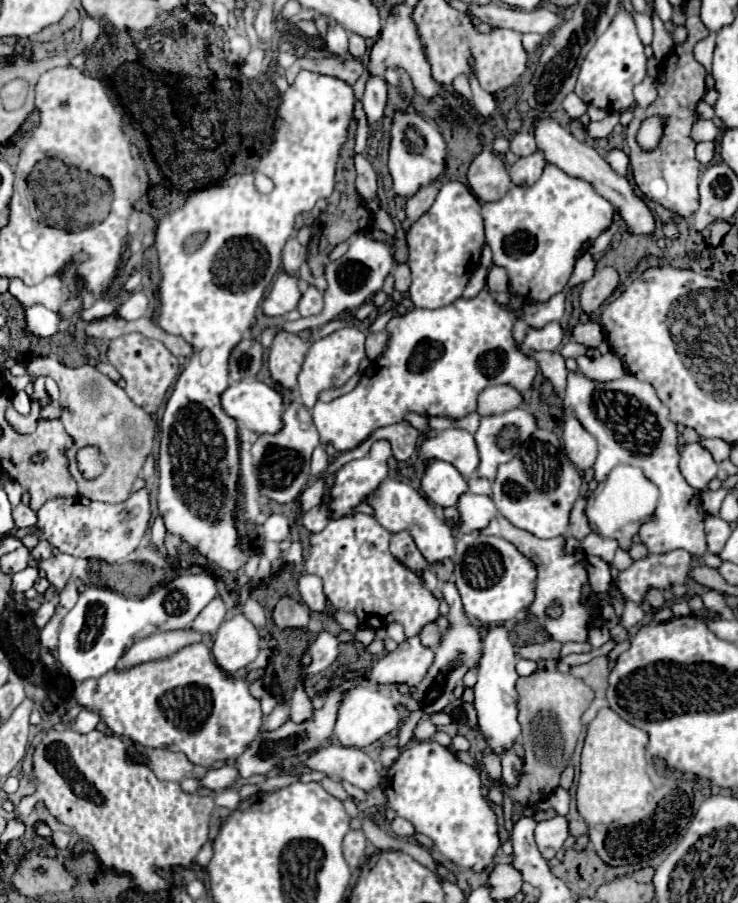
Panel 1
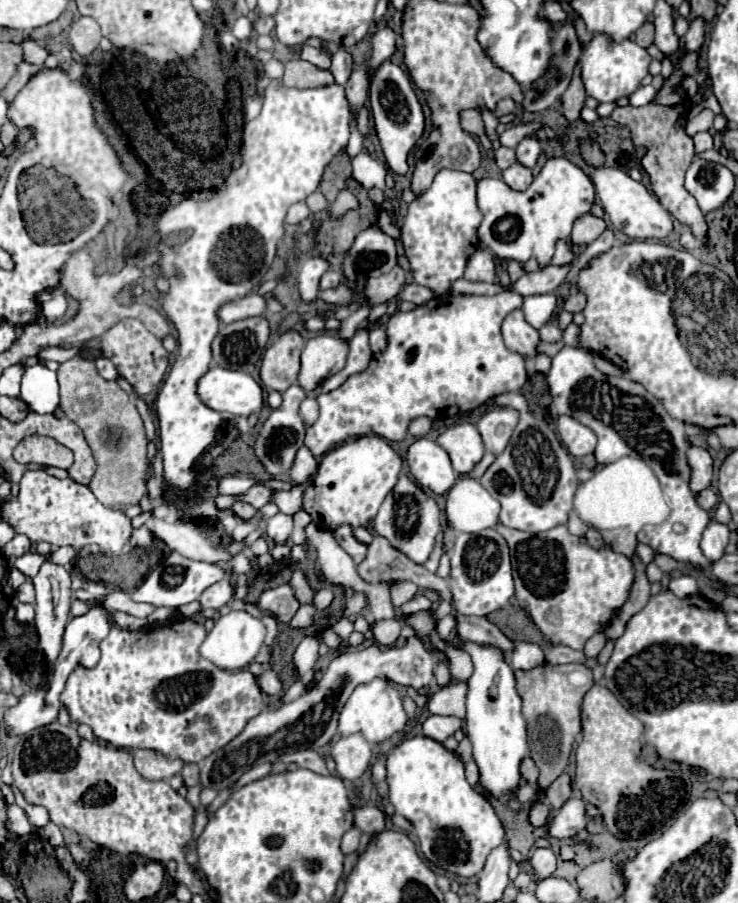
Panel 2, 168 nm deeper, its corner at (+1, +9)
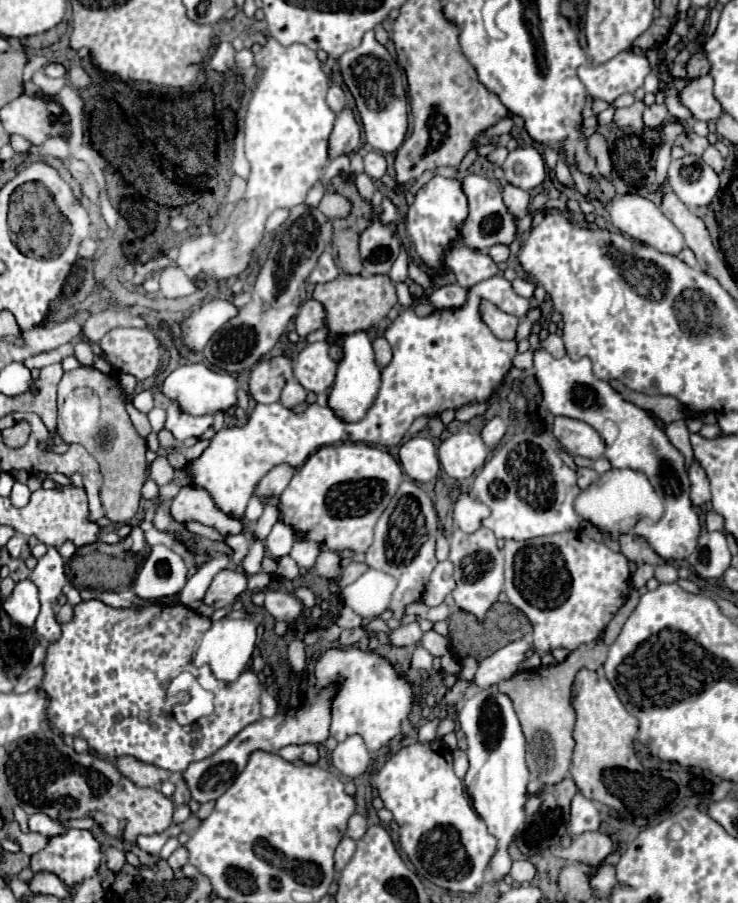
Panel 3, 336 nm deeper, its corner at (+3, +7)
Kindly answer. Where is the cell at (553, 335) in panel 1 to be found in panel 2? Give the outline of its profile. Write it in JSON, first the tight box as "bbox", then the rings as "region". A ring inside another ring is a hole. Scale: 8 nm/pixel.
{"bbox":[539,322,561,342],"region":[[[547,322],[547,324],[539,330],[539,336],[541,336],[541,340],[545,340],[545,342],[559,342],[559,340],[561,340],[561,330],[559,330],[559,326],[557,326],[555,322]]]}

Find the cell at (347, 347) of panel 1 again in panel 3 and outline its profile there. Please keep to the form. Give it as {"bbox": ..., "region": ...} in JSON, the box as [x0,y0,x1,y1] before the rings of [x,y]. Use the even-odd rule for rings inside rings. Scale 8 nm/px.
{"bbox":[293,342,337,394],"region":[[[327,342],[307,344],[297,356],[293,372],[305,390],[311,390],[315,394],[325,392],[333,384],[337,374],[337,362],[329,356],[329,344]]]}

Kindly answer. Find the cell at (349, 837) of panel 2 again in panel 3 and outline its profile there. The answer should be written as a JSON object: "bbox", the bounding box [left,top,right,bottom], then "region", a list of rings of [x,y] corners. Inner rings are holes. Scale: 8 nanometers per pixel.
{"bbox":[335,836,357,870],"region":[[[345,836],[335,850],[335,870],[343,870],[347,866],[347,862],[351,860],[351,856],[355,854],[355,850],[357,850],[357,842],[353,838]]]}

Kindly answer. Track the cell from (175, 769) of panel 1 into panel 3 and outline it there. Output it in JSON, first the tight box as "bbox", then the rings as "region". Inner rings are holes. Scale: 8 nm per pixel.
{"bbox":[117,756,171,786],"region":[[[123,756],[117,760],[117,766],[123,776],[133,780],[137,786],[157,786],[165,780],[169,780],[171,772],[157,768],[153,764],[145,764],[133,756]]]}

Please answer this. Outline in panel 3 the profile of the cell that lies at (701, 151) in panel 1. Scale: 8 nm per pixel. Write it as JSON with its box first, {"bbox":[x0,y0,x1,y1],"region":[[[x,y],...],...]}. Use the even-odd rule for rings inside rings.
{"bbox":[681,132,709,156],"region":[[[687,132],[685,138],[683,138],[683,144],[681,144],[689,154],[695,154],[695,156],[701,156],[705,152],[705,148],[709,146],[707,138],[703,136],[697,136],[695,132]]]}

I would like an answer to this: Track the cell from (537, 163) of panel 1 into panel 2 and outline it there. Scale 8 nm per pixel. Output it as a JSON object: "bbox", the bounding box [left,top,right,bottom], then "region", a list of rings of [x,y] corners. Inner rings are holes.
{"bbox":[503,162,533,190],"region":[[[515,162],[511,168],[507,168],[503,172],[503,180],[513,190],[527,190],[527,186],[533,182],[533,174],[531,174],[529,168],[525,168],[519,162]]]}

